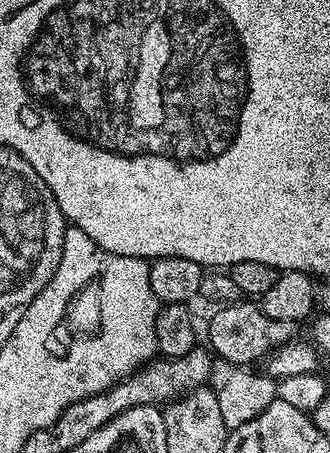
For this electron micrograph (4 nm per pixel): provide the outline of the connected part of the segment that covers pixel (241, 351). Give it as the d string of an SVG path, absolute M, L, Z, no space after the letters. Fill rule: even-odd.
M247 299L216 308L214 312L211 322L207 325L207 337L211 340L210 350L218 360L228 361L234 365L254 366L254 361L262 362L280 345L296 336L296 322L273 319L265 315L258 304Z

